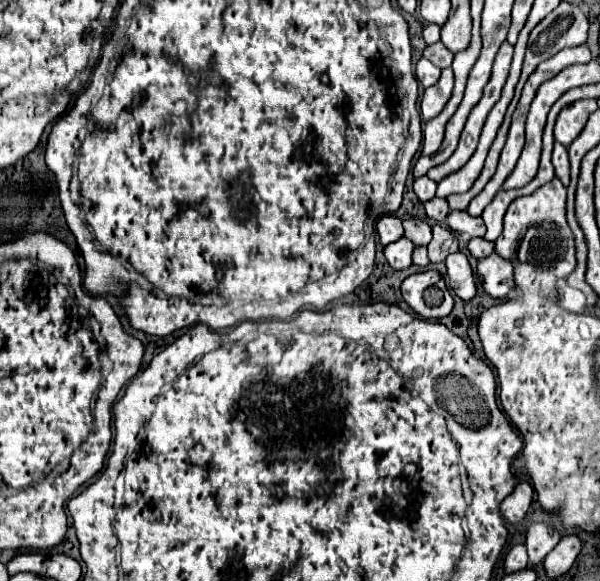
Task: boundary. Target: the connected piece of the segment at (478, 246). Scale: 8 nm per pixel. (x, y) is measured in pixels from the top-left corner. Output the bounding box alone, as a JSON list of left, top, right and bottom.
[467,239,493,259]

